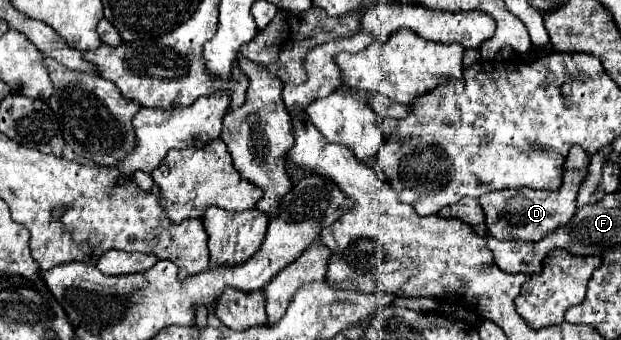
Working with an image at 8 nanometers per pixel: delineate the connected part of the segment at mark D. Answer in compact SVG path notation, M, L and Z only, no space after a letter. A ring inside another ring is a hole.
M573 146L563 162L563 184L557 190L501 190L489 192L479 198L479 204L485 212L485 226L497 240L541 240L545 234L551 234L555 228L567 224L577 210L577 194L587 176L589 156L581 146ZM509 202L509 212L505 212Z

